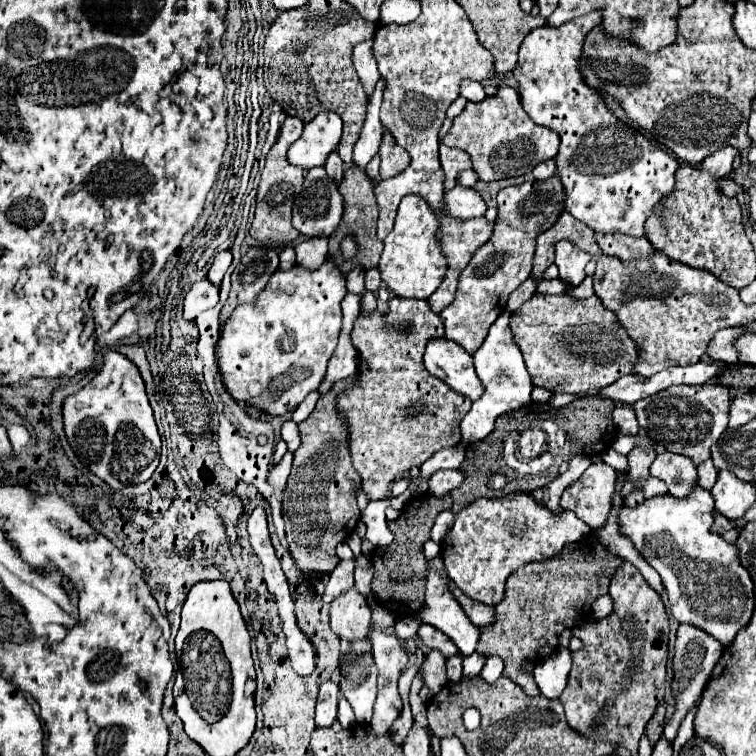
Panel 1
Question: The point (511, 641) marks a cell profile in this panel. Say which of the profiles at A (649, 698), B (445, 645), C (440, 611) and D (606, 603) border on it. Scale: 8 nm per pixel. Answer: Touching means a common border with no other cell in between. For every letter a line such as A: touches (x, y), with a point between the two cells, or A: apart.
A: touches (612, 576)
B: apart
C: touches (478, 639)
D: touches (595, 600)

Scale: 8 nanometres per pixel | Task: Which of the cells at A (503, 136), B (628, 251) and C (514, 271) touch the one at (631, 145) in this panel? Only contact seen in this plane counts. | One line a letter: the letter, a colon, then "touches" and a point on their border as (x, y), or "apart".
A: touches (539, 124)
B: touches (620, 234)
C: touches (563, 189)

